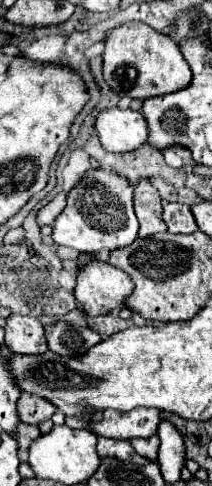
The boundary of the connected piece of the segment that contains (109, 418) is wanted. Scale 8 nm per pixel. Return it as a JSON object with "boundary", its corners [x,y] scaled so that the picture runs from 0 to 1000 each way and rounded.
{"boundary":[[[495,842],[486,862],[458,870],[429,870],[420,883],[448,895],[514,899],[514,903],[646,903],[646,899],[712,899],[741,891],[759,862],[741,842],[627,842],[608,850]]]}

